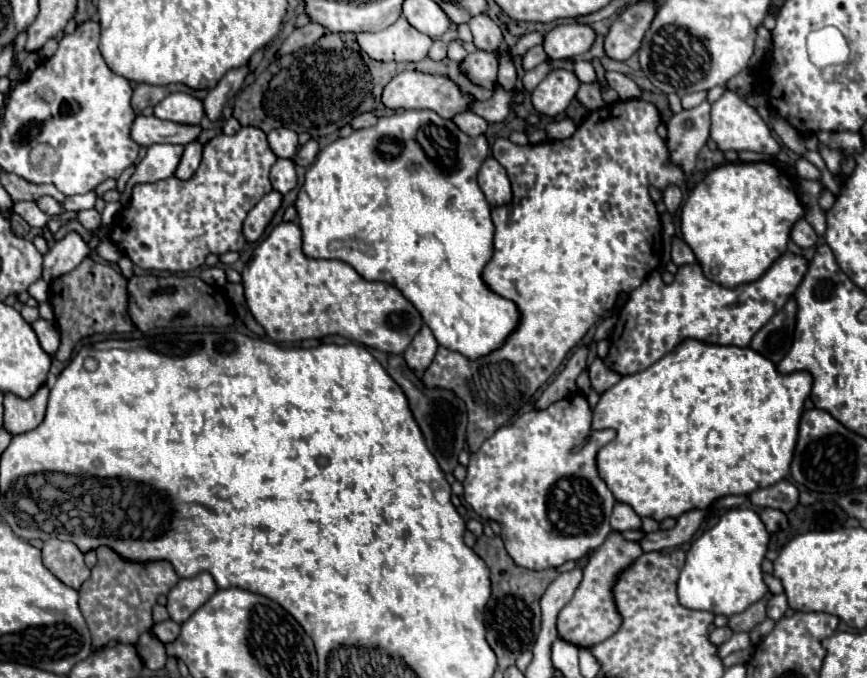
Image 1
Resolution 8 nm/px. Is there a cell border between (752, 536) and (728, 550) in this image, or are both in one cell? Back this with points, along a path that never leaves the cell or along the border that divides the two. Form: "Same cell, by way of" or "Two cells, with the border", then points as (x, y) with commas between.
Same cell, by way of (750, 551)

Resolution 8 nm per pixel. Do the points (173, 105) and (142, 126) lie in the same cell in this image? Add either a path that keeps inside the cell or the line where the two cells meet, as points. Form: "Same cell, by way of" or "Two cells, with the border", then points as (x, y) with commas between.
Two cells, with the border (154, 116), (165, 121), (172, 121), (173, 123), (178, 123), (179, 125), (200, 125)

